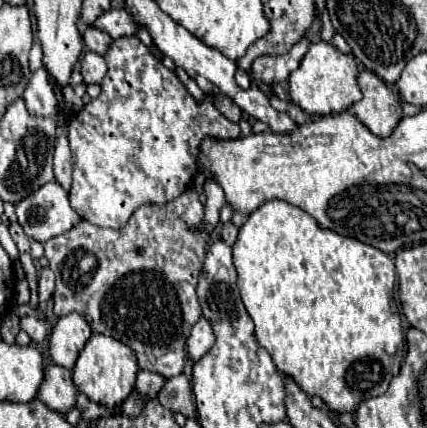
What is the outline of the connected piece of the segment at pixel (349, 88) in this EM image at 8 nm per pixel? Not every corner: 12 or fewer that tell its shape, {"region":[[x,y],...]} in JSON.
{"region":[[313,41],[289,77],[291,101],[313,115],[359,101],[357,63]]}

